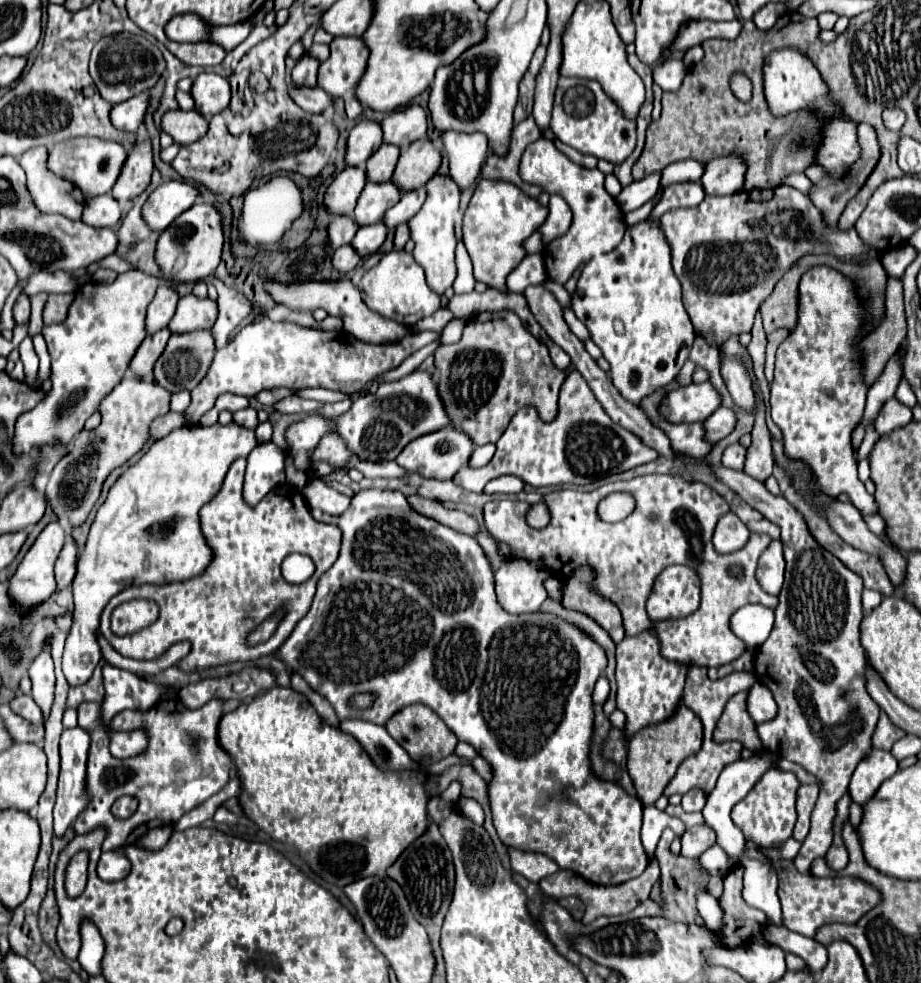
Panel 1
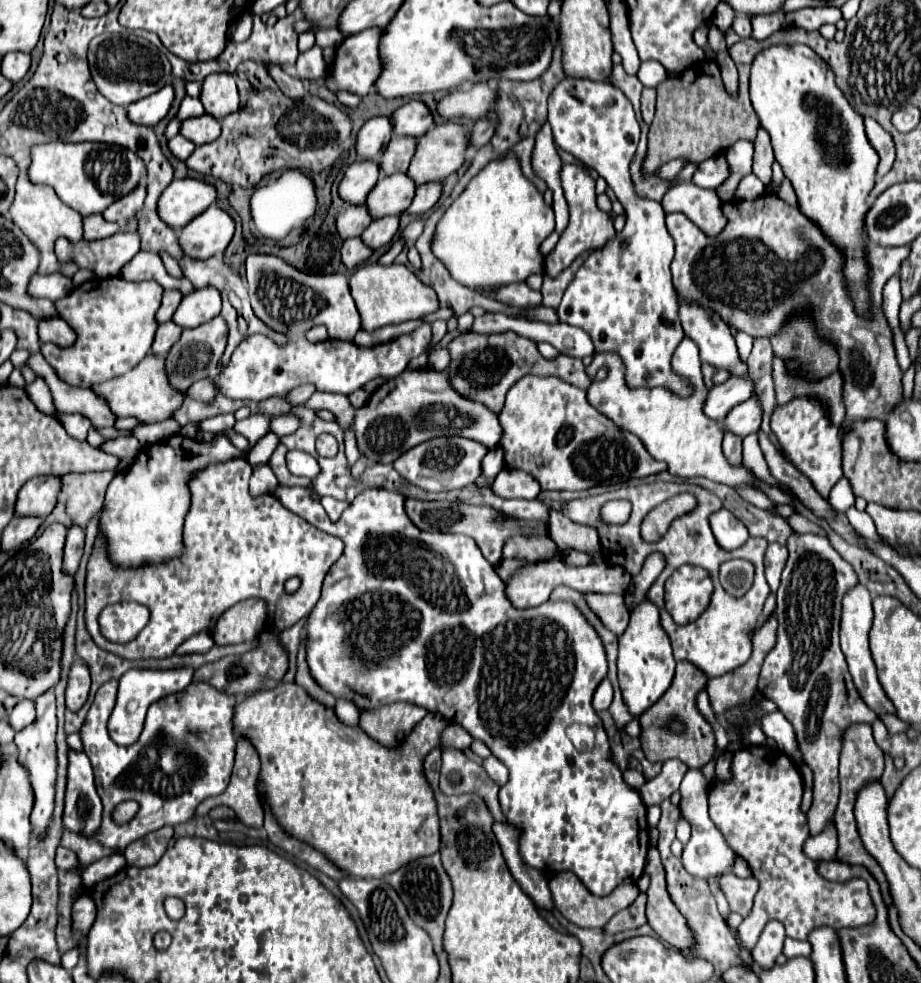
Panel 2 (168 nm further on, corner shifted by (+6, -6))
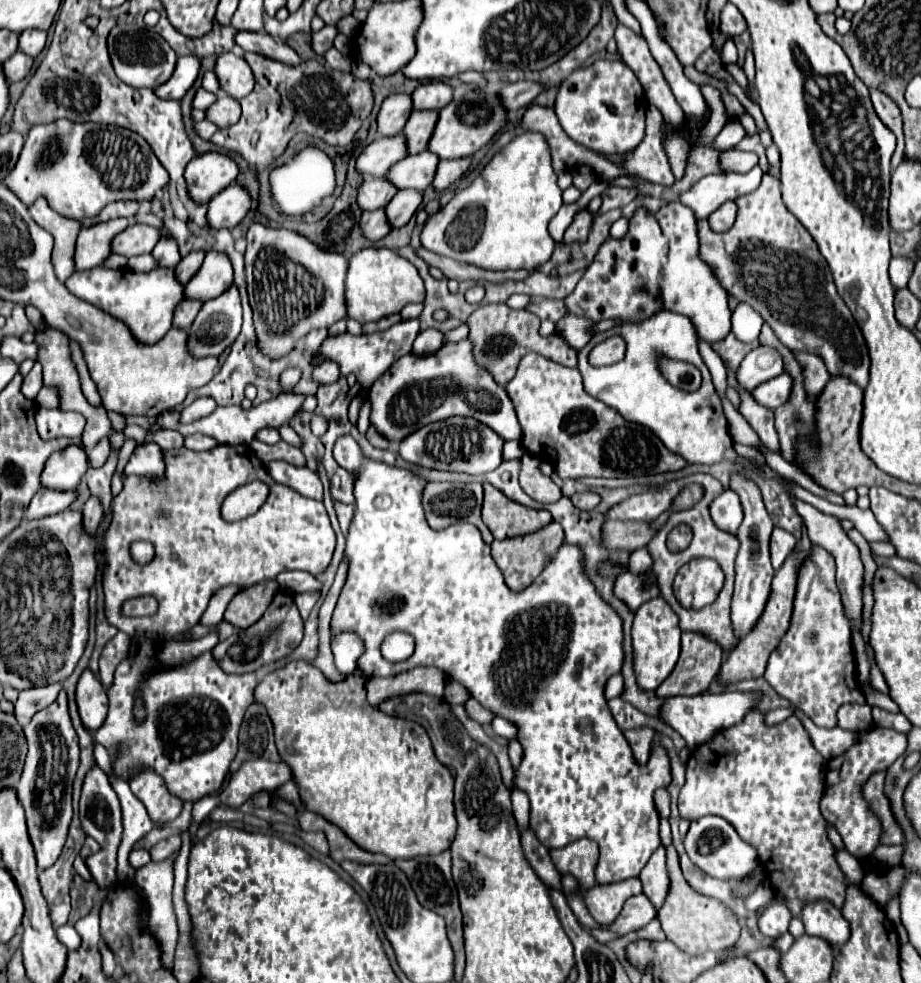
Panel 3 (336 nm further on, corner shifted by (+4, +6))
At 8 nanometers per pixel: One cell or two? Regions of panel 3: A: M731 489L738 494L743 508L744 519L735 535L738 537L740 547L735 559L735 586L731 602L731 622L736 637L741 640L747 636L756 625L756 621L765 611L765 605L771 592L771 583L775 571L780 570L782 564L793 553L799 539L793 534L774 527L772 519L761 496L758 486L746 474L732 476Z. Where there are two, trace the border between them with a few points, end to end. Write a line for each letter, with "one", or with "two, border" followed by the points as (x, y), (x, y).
A: two, border (775, 527), (771, 531), (768, 540), (770, 562), (775, 570)

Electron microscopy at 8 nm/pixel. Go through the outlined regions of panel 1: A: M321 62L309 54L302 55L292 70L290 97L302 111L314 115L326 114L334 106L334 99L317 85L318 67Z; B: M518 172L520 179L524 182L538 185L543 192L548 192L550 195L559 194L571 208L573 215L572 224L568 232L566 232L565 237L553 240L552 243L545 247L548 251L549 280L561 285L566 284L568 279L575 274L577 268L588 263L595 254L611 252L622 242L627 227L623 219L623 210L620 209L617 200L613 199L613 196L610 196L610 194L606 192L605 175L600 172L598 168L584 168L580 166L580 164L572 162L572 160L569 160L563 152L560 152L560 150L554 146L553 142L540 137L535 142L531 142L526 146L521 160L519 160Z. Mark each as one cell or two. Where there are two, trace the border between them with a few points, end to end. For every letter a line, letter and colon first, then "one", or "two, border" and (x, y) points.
A: two, border (317, 85), (313, 87), (290, 86)
B: one

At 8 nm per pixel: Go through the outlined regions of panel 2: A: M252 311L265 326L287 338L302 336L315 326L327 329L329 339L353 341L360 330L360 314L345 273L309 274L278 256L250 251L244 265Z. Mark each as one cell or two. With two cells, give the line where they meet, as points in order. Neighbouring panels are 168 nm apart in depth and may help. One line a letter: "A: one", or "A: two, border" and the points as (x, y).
A: one

